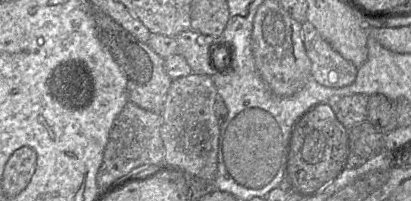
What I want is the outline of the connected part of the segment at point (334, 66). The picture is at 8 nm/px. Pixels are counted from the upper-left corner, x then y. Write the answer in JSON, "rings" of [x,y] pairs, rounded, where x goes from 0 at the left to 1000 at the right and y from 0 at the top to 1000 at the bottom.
{"rings":[[[745,100],[732,159],[766,403],[803,438],[830,438],[864,403],[871,333],[815,254],[762,119]]]}

